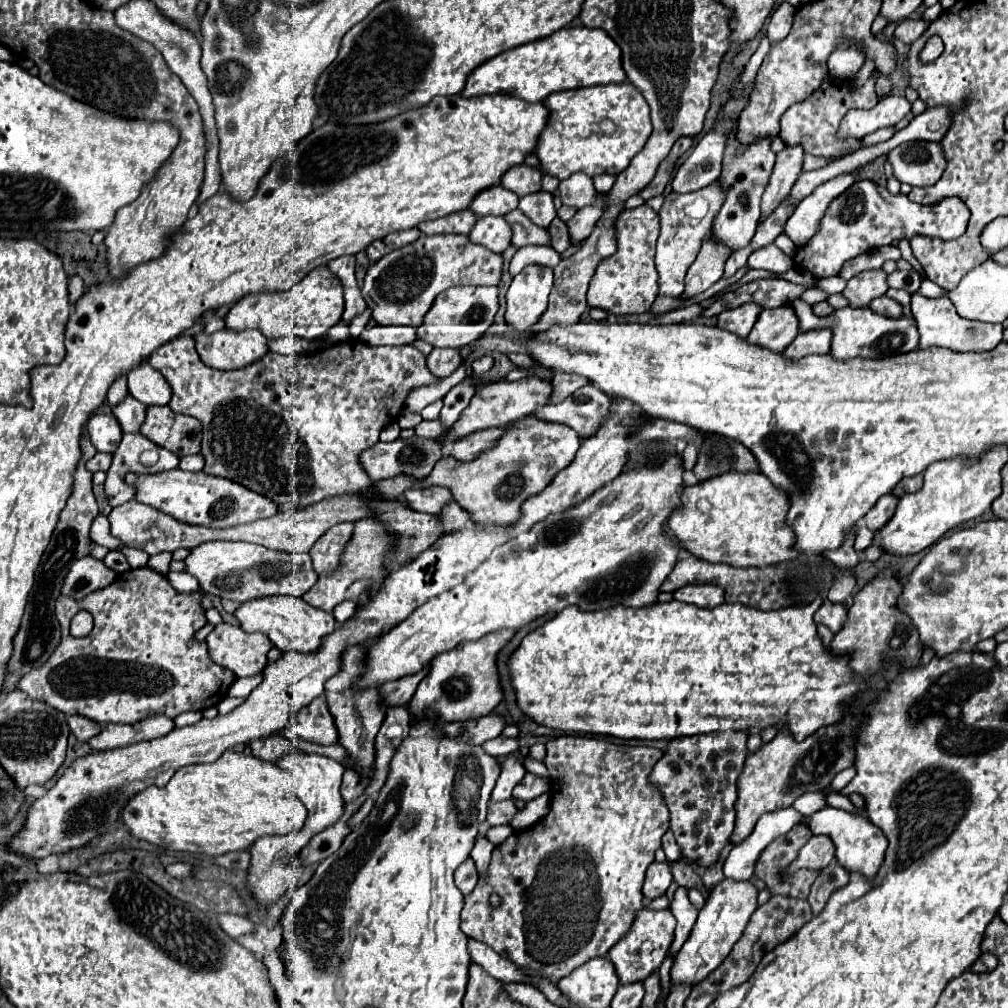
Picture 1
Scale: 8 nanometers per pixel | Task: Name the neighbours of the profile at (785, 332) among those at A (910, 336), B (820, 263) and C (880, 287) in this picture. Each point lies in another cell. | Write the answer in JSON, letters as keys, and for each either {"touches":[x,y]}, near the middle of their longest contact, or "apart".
{"A":{"touches":[796,317]},"B":"apart","C":"apart"}

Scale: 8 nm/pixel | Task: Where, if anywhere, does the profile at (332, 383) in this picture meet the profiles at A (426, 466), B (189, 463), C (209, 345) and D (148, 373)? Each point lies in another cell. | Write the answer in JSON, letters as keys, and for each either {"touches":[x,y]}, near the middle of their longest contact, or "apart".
{"A":{"touches":[362,464]},"B":{"touches":[204,460]},"C":{"touches":[221,369]},"D":{"touches":[163,378]}}

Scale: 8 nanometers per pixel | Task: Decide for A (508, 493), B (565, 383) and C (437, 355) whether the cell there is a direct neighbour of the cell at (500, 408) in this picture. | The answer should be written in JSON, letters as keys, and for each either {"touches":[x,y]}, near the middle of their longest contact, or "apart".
{"A":{"touches":[520,418]},"B":{"touches":[553,390]},"C":"apart"}

